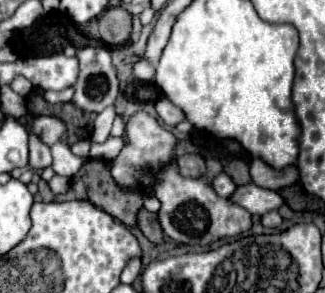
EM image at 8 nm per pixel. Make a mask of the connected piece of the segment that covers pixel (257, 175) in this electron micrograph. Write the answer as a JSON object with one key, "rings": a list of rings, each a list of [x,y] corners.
{"rings":[[[252,159],[250,163],[250,177],[254,181],[254,185],[264,187],[264,189],[282,189],[292,185],[298,179],[298,167],[286,167],[282,171],[276,171],[272,167],[268,167],[264,161],[260,159]]]}

